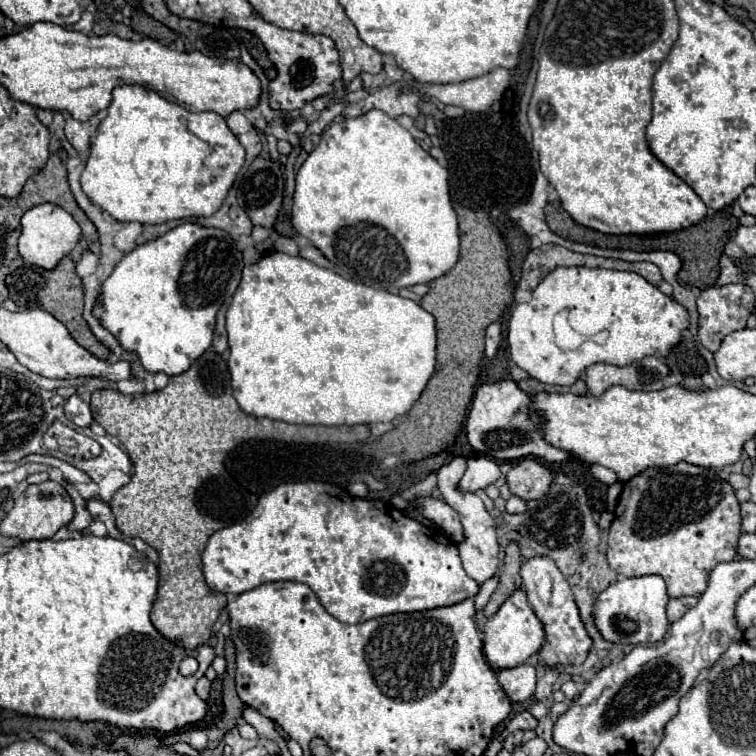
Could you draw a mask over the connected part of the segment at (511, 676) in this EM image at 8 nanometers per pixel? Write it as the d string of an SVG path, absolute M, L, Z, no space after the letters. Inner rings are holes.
M517 665L511 669L501 669L497 673L501 689L513 703L523 703L535 693L535 669L531 665Z

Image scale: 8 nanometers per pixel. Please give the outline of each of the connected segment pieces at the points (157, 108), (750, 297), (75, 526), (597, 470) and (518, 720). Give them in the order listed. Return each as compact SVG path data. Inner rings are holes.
M121 85L113 89L113 101L105 121L99 125L91 145L85 171L81 175L83 193L113 215L117 221L165 223L173 219L209 217L225 201L239 169L245 161L245 149L217 113L189 113L181 105L171 103L151 89L139 85Z
M727 283L721 287L709 287L701 291L697 307L699 307L699 339L709 351L717 351L727 333L745 329L745 323L755 309L755 295L749 285Z
M67 483L65 489L67 489L67 493L71 495L73 505L75 505L75 517L73 517L73 521L67 525L67 531L69 531L69 533L79 533L79 531L83 531L83 529L89 527L89 523L93 521L93 517L91 517L91 513L87 511L87 503L85 503L85 499L77 493L77 489L75 489L71 483Z
M593 465L593 467L591 467L591 473L593 473L599 481L603 481L605 485L613 485L613 483L619 481L615 471L611 471L611 469L607 469L607 467L601 467L601 465Z
M523 711L523 713L515 715L515 717L507 723L505 731L507 731L507 733L515 733L515 731L519 731L519 729L535 729L535 727L537 727L537 719L535 719L529 711Z

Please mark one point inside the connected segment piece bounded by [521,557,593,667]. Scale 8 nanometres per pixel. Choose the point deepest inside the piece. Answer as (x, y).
(566, 642)

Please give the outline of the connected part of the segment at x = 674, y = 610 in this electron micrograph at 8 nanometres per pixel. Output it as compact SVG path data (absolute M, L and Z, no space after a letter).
M677 597L677 599L671 599L669 605L667 605L667 617L669 617L669 623L675 623L687 609L691 609L693 605L697 605L697 597Z

